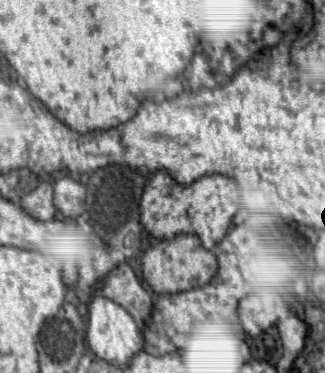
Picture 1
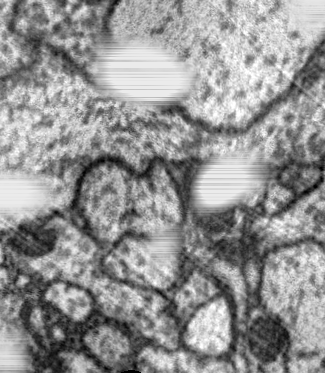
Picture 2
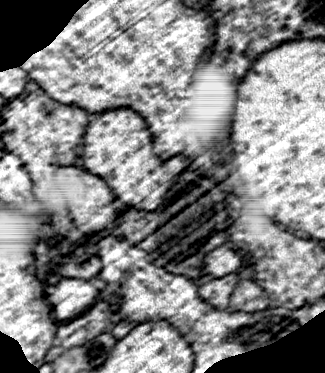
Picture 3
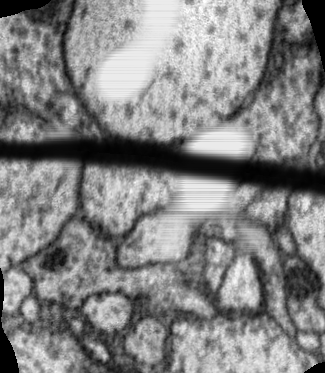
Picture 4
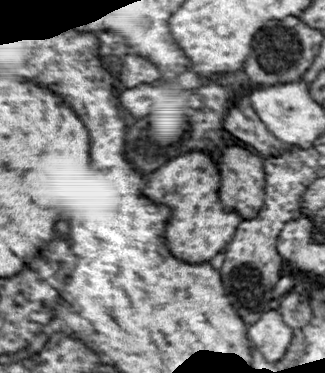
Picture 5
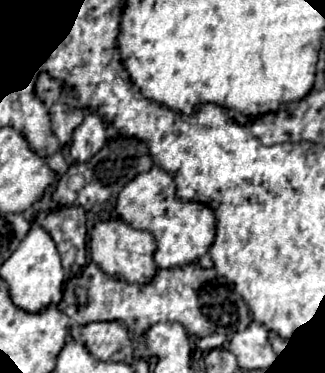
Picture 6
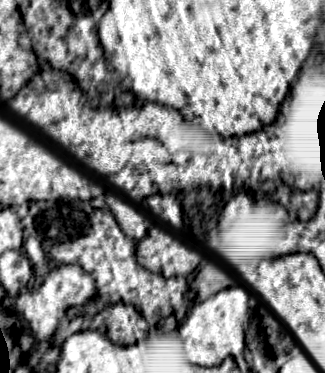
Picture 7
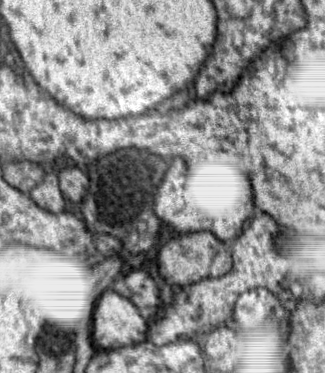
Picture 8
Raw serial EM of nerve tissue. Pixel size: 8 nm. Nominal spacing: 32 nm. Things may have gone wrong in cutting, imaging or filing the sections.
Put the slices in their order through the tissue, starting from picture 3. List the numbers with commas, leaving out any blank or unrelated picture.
3, 4, 8, 2, 1, 5, 6, 7

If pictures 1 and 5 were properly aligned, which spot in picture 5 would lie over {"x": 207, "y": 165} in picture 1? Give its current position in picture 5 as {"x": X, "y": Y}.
{"x": 151, "y": 239}

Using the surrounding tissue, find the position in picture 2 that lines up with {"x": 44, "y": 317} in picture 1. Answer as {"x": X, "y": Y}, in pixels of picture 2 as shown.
{"x": 280, "y": 316}

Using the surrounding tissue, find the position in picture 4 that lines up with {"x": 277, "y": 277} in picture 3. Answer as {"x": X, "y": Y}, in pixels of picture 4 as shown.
{"x": 279, "y": 140}

